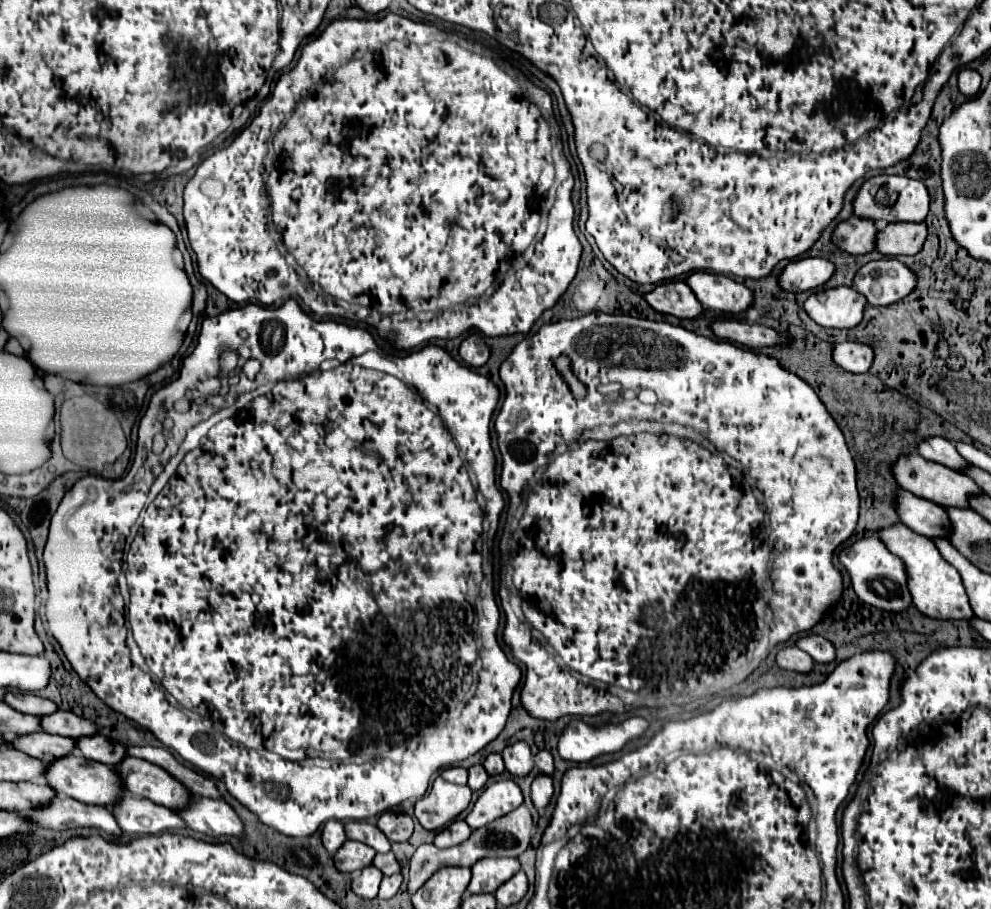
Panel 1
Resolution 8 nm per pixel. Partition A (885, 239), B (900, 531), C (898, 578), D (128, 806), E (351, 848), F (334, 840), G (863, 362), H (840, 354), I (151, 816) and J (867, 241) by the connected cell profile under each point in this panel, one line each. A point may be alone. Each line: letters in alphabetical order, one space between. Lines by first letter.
A
B
C
D I
E
F
G H
J

